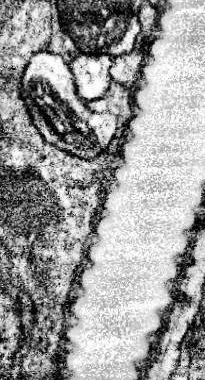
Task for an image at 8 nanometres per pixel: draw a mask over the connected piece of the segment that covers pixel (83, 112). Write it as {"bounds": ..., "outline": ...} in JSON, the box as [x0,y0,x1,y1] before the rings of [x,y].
{"bounds":[22,51,116,159],"outline":[[[40,51],[32,57],[22,77],[22,97],[42,137],[62,151],[68,151],[82,159],[92,159],[106,151],[106,147],[114,139],[116,117],[110,113],[94,113],[86,107],[86,101],[76,93],[74,75],[68,63],[56,53]]]}

